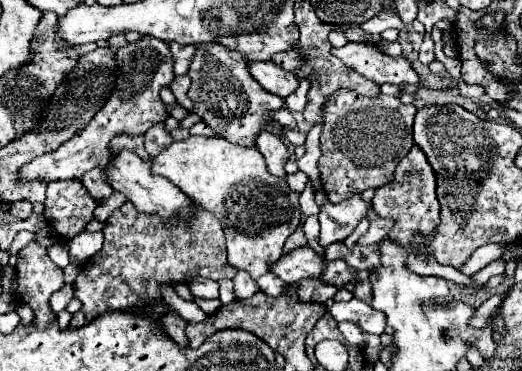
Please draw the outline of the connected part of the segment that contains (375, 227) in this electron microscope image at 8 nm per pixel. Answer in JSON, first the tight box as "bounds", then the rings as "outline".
{"bounds":[357,211,392,245],"outline":[[[372,211],[372,217],[366,217],[366,219],[370,221],[370,229],[368,229],[368,233],[364,237],[361,237],[357,243],[360,243],[360,245],[371,245],[381,241],[384,235],[388,235],[388,231],[392,227],[388,219],[380,219],[374,211]]]}

